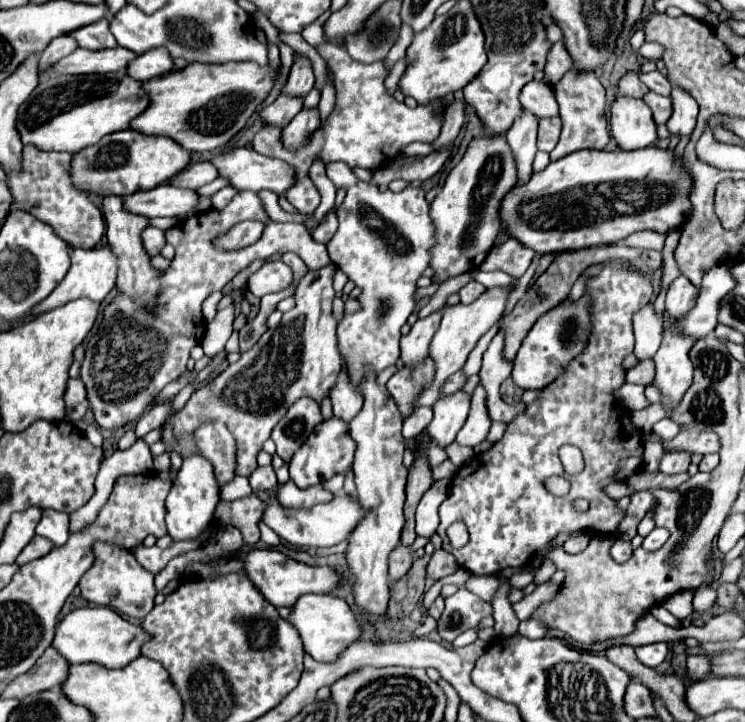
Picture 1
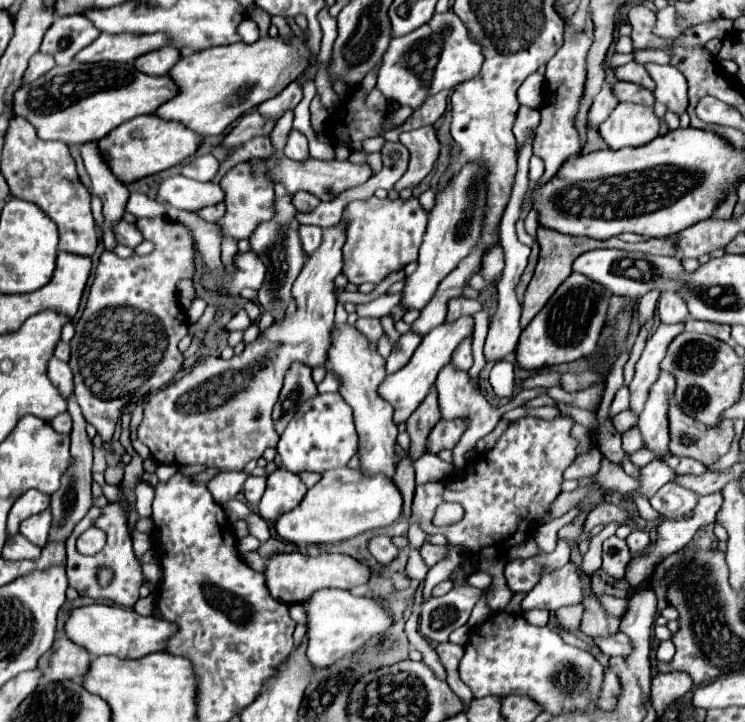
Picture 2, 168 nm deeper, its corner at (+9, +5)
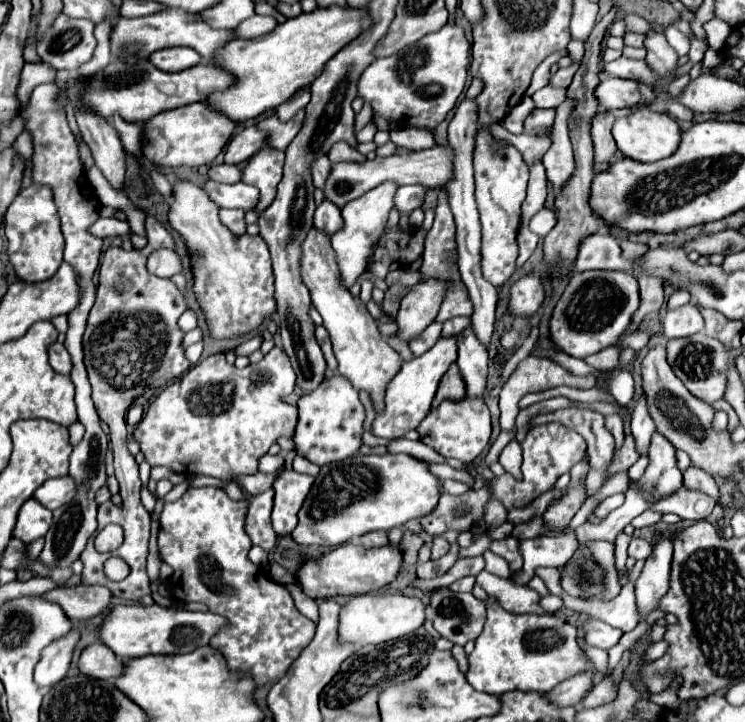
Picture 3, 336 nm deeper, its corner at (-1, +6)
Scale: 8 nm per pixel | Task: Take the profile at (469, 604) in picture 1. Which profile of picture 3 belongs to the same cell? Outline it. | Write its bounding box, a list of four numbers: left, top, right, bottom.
[427,588,487,646]

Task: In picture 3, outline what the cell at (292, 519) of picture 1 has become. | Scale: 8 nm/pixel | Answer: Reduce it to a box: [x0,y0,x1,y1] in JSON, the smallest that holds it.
[291,454,439,546]

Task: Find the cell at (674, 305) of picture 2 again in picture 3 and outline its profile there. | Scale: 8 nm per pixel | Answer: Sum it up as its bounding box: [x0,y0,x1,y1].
[663,304,703,338]

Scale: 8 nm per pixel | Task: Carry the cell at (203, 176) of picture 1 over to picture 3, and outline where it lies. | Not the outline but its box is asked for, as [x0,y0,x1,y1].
[209,164,241,184]

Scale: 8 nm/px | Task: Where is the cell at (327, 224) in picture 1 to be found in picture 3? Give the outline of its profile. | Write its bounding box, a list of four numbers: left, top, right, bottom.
[303,228,403,414]

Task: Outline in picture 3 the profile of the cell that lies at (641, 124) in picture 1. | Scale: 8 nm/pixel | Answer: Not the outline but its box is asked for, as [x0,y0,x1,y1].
[613,108,681,162]

